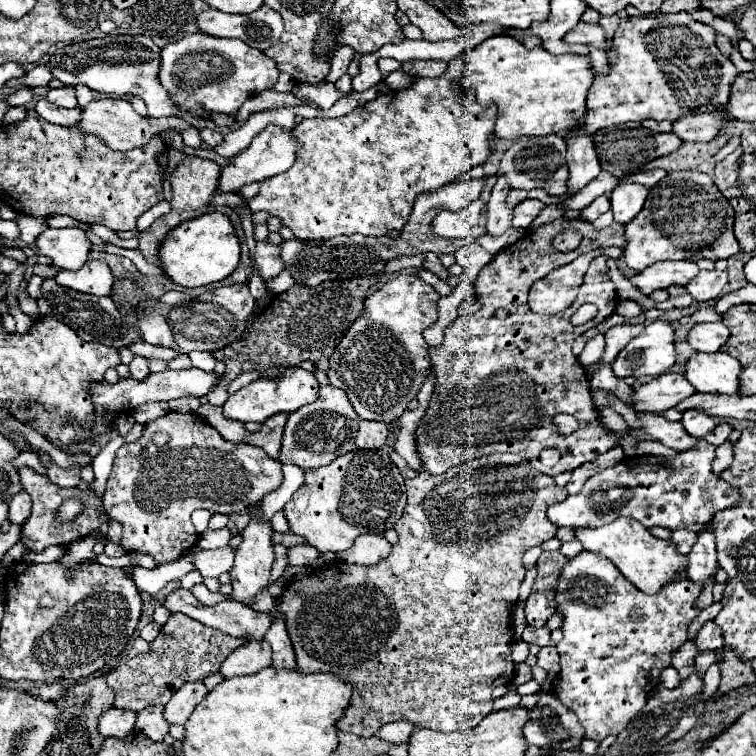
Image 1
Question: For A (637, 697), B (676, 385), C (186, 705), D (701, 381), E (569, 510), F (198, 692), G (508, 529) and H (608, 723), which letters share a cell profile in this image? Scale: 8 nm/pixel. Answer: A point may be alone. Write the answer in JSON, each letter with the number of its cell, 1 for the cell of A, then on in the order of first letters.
{"A":1,"B":2,"C":3,"D":4,"E":5,"F":3,"G":6,"H":1}

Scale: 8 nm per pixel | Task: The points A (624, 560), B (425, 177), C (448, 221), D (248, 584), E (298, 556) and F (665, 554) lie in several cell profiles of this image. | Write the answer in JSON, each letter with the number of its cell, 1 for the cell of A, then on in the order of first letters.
{"A":1,"B":2,"C":3,"D":4,"E":5,"F":1}

